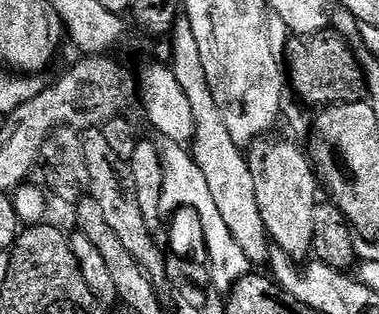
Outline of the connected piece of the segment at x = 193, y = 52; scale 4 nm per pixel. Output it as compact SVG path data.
M182 19L175 24L172 40L174 40L172 68L192 103L193 159L200 167L204 179L208 179L208 191L212 191L212 199L216 203L216 211L220 211L220 219L224 219L232 237L246 252L247 259L251 263L258 263L262 260L265 262L268 257L268 252L266 253L268 234L264 219L260 215L260 207L256 203L254 176L250 174L250 164L244 156L243 150L242 153L238 150L239 142L228 131L225 116L212 95L210 82L205 71L202 70L200 42L194 38L189 20Z

